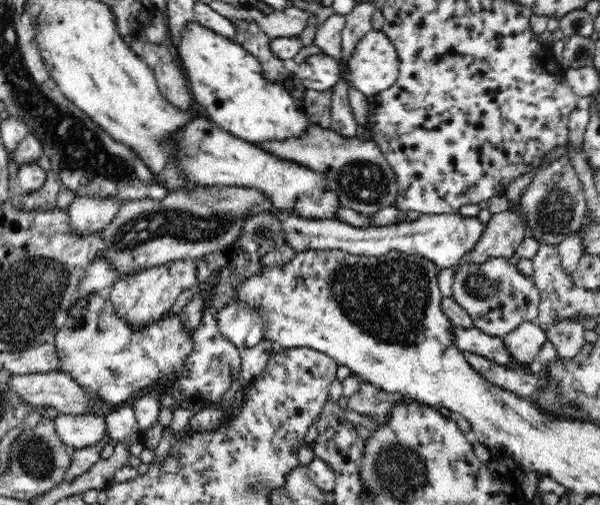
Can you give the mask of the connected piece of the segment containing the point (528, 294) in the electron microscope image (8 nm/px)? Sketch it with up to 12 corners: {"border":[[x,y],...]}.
{"border":[[504,257],[462,262],[451,298],[503,338],[536,323],[540,290]]}

